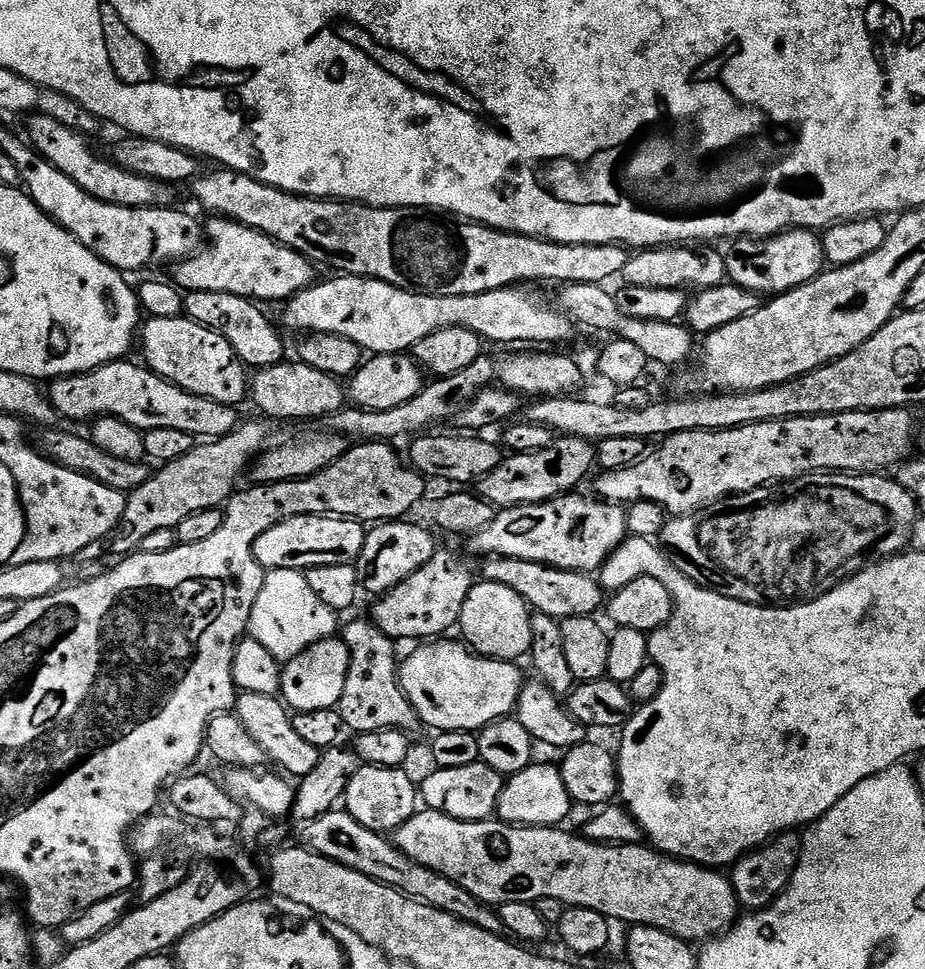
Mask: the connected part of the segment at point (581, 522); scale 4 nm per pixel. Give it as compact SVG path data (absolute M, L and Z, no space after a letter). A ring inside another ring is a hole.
M565 494L553 500L543 500L541 504L519 504L513 508L499 509L490 523L471 537L473 550L480 555L480 558L505 556L548 564L551 568L561 568L571 572L599 573L609 554L616 551L629 535L628 514L621 505L599 498L587 500L584 496L576 495L580 494Z

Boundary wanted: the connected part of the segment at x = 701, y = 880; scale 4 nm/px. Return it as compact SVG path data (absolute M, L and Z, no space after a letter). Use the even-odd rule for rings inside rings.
M418 810L413 816L405 822L402 827L397 828L394 833L394 843L409 856L414 858L422 866L450 878L458 886L470 890L474 898L478 898L484 904L489 906L499 906L506 902L526 902L535 904L542 898L558 898L568 908L589 908L594 910L603 919L609 922L621 920L624 926L654 926L658 930L666 930L666 934L674 934L678 938L689 942L706 942L713 936L720 935L721 932L727 932L738 918L738 901L736 892L732 889L732 881L723 871L714 868L705 868L703 864L690 864L686 860L678 860L675 856L666 856L663 852L657 852L651 846L645 846L643 843L638 844L596 844L592 840L585 840L583 835L572 832L563 832L563 827L555 828L521 828L515 824L505 824L499 818L489 818L486 820L455 820L441 812L431 810Z

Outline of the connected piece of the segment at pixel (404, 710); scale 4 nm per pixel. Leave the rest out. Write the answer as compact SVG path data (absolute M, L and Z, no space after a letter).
M366 618L352 620L345 628L343 625L342 639L350 654L349 674L338 705L345 729L352 734L377 732L387 728L401 728L403 732L415 733L415 728L419 729L421 723L406 694L400 688L397 641L382 634L380 628Z

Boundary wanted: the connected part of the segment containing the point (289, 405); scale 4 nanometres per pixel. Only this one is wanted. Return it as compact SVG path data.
M281 362L261 368L251 377L250 400L256 403L260 412L273 416L276 420L316 420L327 418L339 412L346 404L346 388L337 377L322 374L314 366L299 362Z

